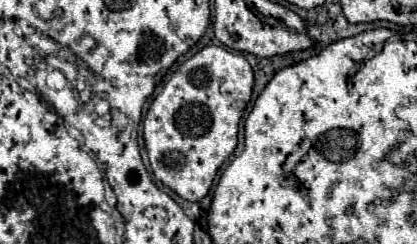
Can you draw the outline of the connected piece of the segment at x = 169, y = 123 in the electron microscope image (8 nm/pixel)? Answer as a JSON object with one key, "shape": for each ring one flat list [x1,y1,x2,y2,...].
{"shape":[[205,46,193,58,185,60,167,80,163,90,155,96,143,122,143,140,155,178,183,200,199,202,201,198,205,198,213,186,217,170,237,148,239,120,245,112,247,102,251,100,251,92,253,70,239,52,231,52,221,46]]}

